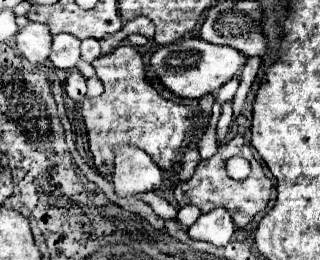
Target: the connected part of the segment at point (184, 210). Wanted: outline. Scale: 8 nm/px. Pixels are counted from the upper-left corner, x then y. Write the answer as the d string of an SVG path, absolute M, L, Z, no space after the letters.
M188 204L188 206L182 206L180 210L178 210L178 222L182 224L182 226L192 226L196 220L198 220L198 216L200 216L202 212L196 208L196 206L192 206L192 204Z

